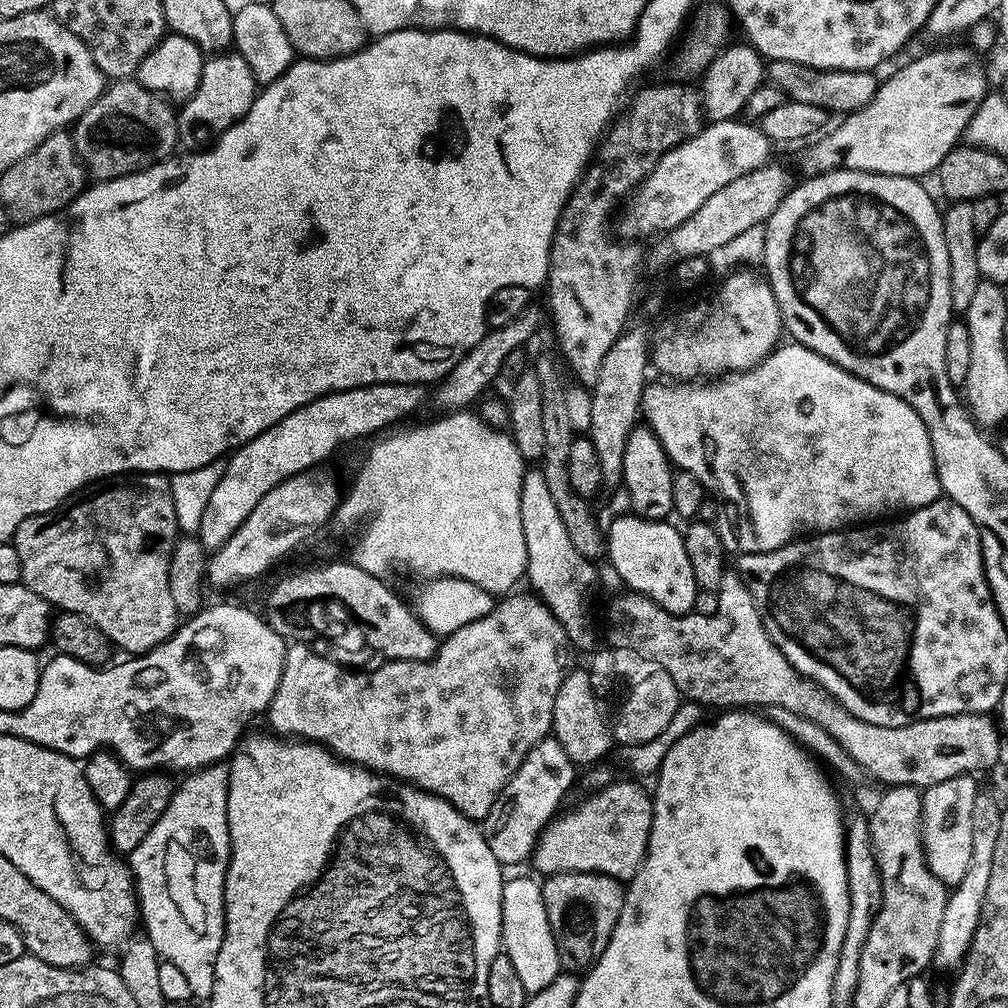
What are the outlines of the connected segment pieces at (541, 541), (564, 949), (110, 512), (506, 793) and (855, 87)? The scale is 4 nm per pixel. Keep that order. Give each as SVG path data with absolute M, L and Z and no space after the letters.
M538 468L527 469L523 476L522 495L517 500L521 511L524 552L527 560L526 580L529 580L535 595L540 597L548 609L563 626L569 643L586 654L596 647L596 636L590 626L590 612L586 606L586 594L595 578L596 566L591 560L578 554L571 545L566 526L547 489L545 476Z
M560 872L557 876L547 877L543 881L542 887L546 902L546 918L550 918L550 930L556 939L561 965L568 970L591 968L602 954L602 950L606 950L606 946L610 942L610 934L618 922L618 914L622 914L625 885L621 881L597 872Z
M134 472L121 474L107 482L97 483L72 496L69 500L65 500L52 512L43 512L37 516L26 518L18 526L14 543L18 550L18 558L22 558L22 583L25 588L34 590L34 594L38 594L53 609L80 615L84 621L88 621L104 632L111 643L117 649L120 647L124 654L143 654L169 640L176 633L178 627L178 613L174 606L174 597L170 595L170 558L179 532L179 524L175 520L174 498L171 497L169 477L162 472Z
M554 738L540 740L522 758L522 766L506 782L502 794L494 802L488 817L482 822L482 831L486 838L486 846L498 858L501 866L520 864L529 859L536 849L536 841L561 811L560 803L564 795L577 783L578 768L562 750L562 746Z
M773 60L767 65L766 76L771 83L782 90L789 100L806 102L806 106L818 106L829 114L847 114L857 112L876 96L878 87L877 73L869 70L834 70L833 68L815 68L802 66L802 62L782 62Z

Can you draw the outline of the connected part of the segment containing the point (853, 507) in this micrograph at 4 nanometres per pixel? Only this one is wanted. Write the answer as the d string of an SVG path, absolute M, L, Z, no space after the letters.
M795 342L781 343L762 362L742 372L727 373L723 378L712 378L707 382L660 383L664 384L652 382L644 389L644 397L640 402L643 423L659 438L668 459L679 471L694 474L694 478L698 478L698 482L702 482L702 486L711 495L713 492L720 499L720 537L729 553L758 554L778 550L792 543L794 538L803 537L805 534L834 532L843 529L845 525L872 522L877 518L884 518L887 512L907 514L941 499L940 479L934 466L932 443L926 426L922 418L918 418L916 411L902 398L860 379L859 376L853 376L806 346Z

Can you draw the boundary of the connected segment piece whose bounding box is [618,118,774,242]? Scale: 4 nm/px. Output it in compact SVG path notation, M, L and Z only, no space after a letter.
M740 118L705 123L697 136L692 136L686 142L671 148L656 163L654 170L650 170L650 174L638 185L636 191L628 197L618 216L619 235L625 241L632 242L640 238L636 236L655 237L678 227L682 222L686 222L686 218L690 218L690 214L694 214L694 210L698 210L698 206L702 206L702 202L706 202L706 198L710 198L710 194L722 190L722 186L730 186L734 178L742 178L742 174L750 174L763 164L769 163L771 156L768 155L772 151L772 141L766 138L766 134L755 123L745 122Z

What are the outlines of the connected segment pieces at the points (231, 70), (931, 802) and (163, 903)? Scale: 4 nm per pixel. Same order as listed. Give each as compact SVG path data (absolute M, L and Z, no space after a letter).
M229 50L212 54L204 61L202 78L198 90L190 99L183 101L176 117L176 129L180 131L179 143L188 150L203 150L216 143L216 139L230 126L234 126L250 110L258 95L258 85L254 70L246 63L239 52Z
M971 775L946 778L946 782L938 782L934 786L923 789L922 792L922 842L926 862L934 874L949 889L956 888L958 882L966 875L970 866L970 849L974 847L972 832L972 808L978 791Z
M221 762L219 764L211 764L205 768L201 768L191 774L185 775L184 780L179 781L178 787L172 793L172 801L170 806L166 806L166 810L162 814L162 818L158 818L158 822L154 822L154 830L150 830L150 834L146 834L146 838L142 841L142 846L138 846L130 854L130 867L136 885L136 899L142 917L142 928L145 928L146 939L156 947L156 955L165 961L174 963L183 974L185 974L187 983L190 986L193 997L197 1001L207 1001L211 997L214 990L214 982L216 981L216 959L218 958L218 950L222 950L222 942L224 941L224 883L226 882L228 859L232 853L232 843L230 842L230 830L228 829L228 787L230 786L230 770L228 764Z

